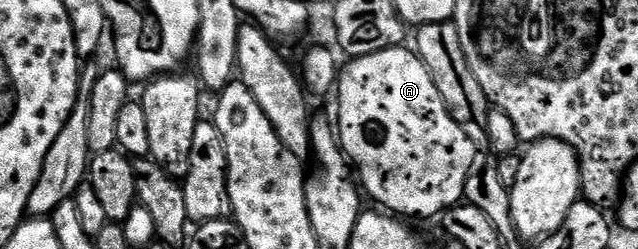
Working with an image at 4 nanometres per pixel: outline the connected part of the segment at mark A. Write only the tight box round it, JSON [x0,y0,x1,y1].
[336,48,476,219]

